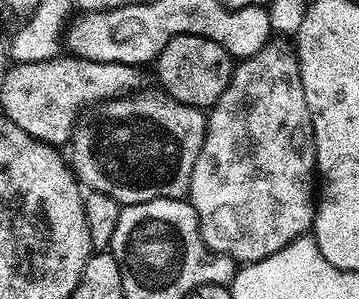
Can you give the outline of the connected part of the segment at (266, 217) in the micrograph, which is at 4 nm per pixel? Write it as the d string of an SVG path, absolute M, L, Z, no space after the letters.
M270 40L266 46L258 52L241 59L233 67L230 82L224 88L224 92L216 104L209 107L206 114L206 135L200 152L194 161L192 176L190 177L190 189L188 200L194 205L194 211L200 224L202 239L205 240L208 249L216 254L226 254L233 258L235 263L245 264L248 262L259 262L287 246L292 240L303 237L313 227L316 213L316 163L314 160L314 129L308 112L308 100L304 100L304 88L298 71L298 55L295 47L286 42Z

